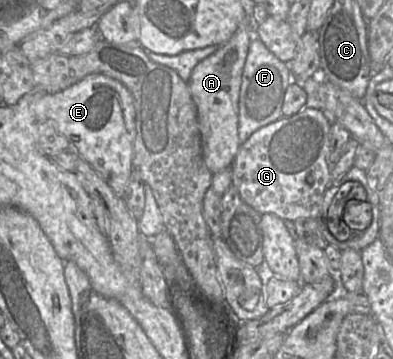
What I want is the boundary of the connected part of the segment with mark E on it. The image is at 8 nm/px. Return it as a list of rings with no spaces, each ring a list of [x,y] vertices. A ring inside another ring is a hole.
[[[90,74],[74,85],[55,93],[46,93],[34,106],[39,121],[53,123],[70,142],[73,149],[105,180],[116,195],[123,198],[133,170],[135,140],[135,109],[128,89],[119,81],[102,74]]]

